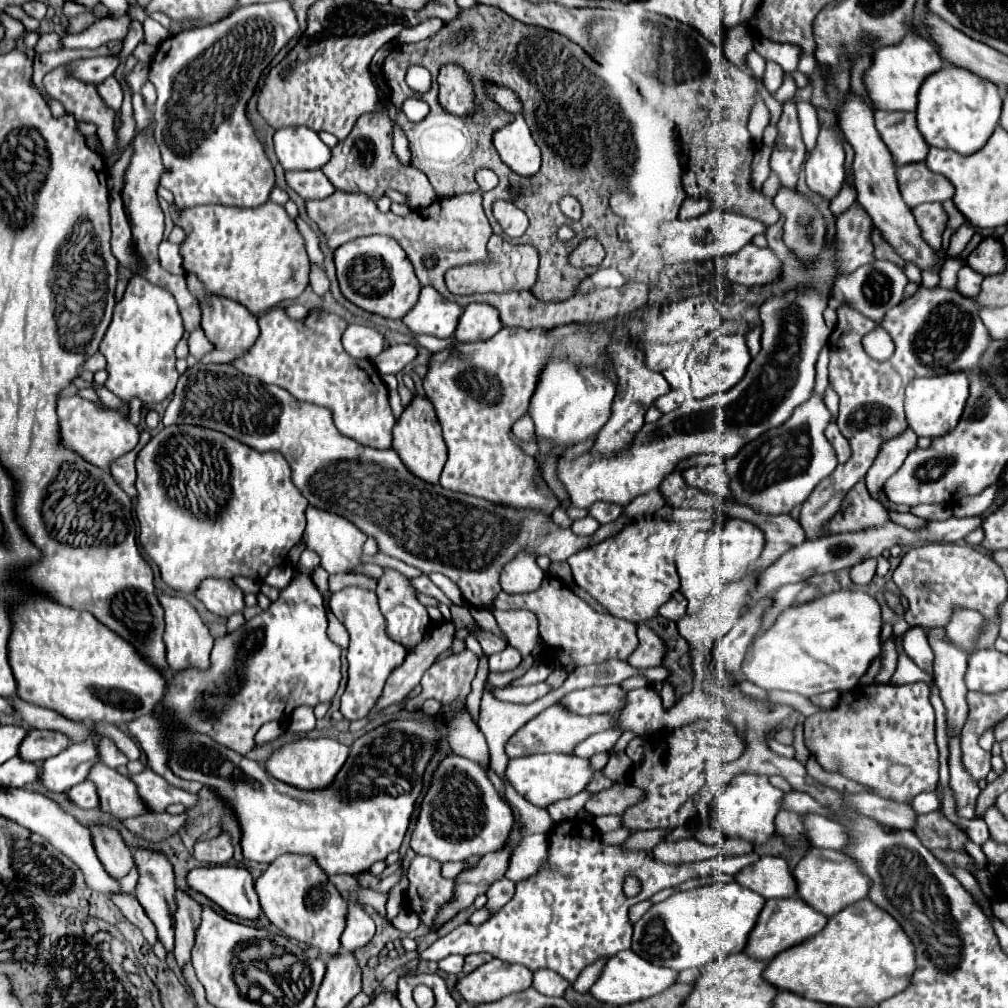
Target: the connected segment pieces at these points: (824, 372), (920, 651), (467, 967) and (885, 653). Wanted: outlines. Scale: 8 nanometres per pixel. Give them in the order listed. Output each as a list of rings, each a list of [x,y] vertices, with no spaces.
[[[828,345],[824,346],[818,356],[816,363],[816,377],[815,377],[815,392],[824,398],[825,390],[828,386],[828,363],[829,363],[829,349]]]
[[[910,627],[904,635],[902,635],[902,645],[904,645],[904,653],[926,673],[932,673],[932,649],[928,645],[926,639],[926,629],[922,627]]]
[[[478,953],[478,955],[466,955],[466,957],[464,957],[462,975],[472,973],[474,969],[478,969],[480,965],[484,965],[484,963],[486,963],[486,961],[490,961],[490,959],[492,959],[492,955],[482,955],[482,953]]]
[[[892,635],[884,645],[882,645],[882,667],[880,673],[876,677],[876,683],[890,683],[890,677],[896,671],[896,663],[898,663],[898,651],[896,651],[896,635]]]

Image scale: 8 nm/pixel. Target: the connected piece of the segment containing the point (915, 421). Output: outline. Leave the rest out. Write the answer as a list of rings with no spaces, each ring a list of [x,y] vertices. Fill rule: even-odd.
[[[964,371],[956,373],[946,373],[940,377],[930,377],[930,379],[914,379],[906,387],[906,419],[910,429],[918,437],[940,437],[950,433],[964,411],[964,405],[968,401],[968,375]]]

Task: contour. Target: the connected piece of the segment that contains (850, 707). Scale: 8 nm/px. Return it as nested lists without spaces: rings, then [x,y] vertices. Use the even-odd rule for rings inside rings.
[[[874,683],[842,693],[838,707],[804,721],[804,745],[824,771],[836,771],[884,799],[910,803],[922,791],[936,791],[938,787],[934,709],[926,683]]]

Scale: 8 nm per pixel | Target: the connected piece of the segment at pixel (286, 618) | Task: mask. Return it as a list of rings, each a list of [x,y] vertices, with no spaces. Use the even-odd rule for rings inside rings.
[[[304,549],[298,561],[296,577],[280,591],[276,603],[236,631],[218,637],[206,671],[188,667],[174,673],[162,709],[156,715],[152,713],[128,723],[128,731],[144,749],[152,771],[176,787],[198,793],[202,783],[180,779],[168,767],[170,749],[166,729],[170,729],[170,725],[204,733],[238,755],[246,755],[254,747],[254,735],[264,723],[286,723],[286,717],[290,717],[294,709],[302,705],[314,707],[334,697],[342,679],[342,649],[326,635],[328,619],[324,613],[324,601],[310,577],[318,565],[318,553]]]

